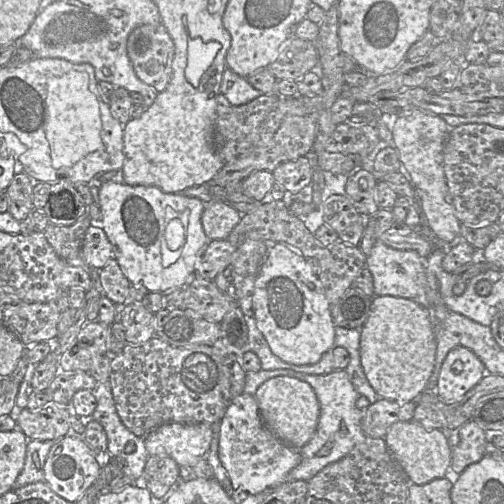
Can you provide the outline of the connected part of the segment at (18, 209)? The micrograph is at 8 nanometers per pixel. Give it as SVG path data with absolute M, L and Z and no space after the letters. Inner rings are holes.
M23 171L16 173L9 184L8 212L17 220L24 220L33 208L33 181Z

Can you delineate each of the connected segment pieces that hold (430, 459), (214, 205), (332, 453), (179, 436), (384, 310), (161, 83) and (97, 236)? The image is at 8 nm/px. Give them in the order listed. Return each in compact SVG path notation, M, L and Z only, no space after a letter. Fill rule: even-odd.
M411 420L395 422L387 430L385 441L392 456L406 473L409 480L417 485L443 478L451 465L451 448L447 437L449 429L426 430L421 424Z
M211 201L205 204L202 225L208 240L227 240L241 216L231 203Z
M289 369L259 370L246 372L244 392L255 396L258 388L269 378L290 375L307 382L314 390L320 405L320 415L317 429L311 440L300 448L300 461L287 475L289 481L302 480L308 482L327 465L339 461L346 456L366 436L361 428L361 419L365 411L356 407L360 394L355 390L346 370L334 370L325 375L310 375Z
M167 423L145 437L145 447L149 456L170 457L182 471L191 471L201 458L207 458L211 440L209 423Z
M389 295L374 296L366 323L361 328L360 356L364 373L380 398L405 404L416 402L426 390L436 357L436 336L432 314L409 298Z
M162 23L136 27L128 36L127 54L136 76L158 93L168 85L174 43Z
M102 221L91 223L88 228L82 244L82 256L85 263L96 270L102 270L114 258L112 245L102 228Z

